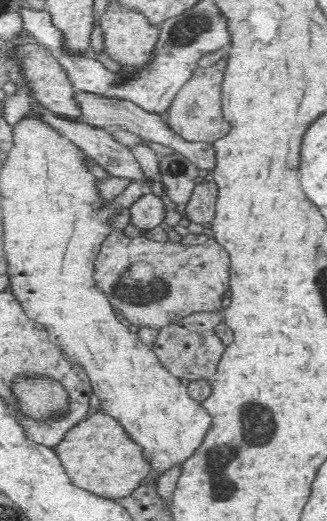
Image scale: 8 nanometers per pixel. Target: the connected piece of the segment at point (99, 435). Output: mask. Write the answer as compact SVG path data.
M102 411L90 412L82 421L74 423L53 445L53 450L72 485L104 499L116 501L129 494L149 472L138 446L118 422Z

